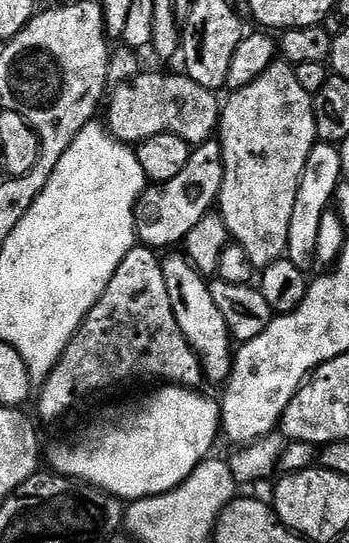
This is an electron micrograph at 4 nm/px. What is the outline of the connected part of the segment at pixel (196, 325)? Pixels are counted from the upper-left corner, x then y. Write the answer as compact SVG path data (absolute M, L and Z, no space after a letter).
M168 254L163 257L162 263L164 266L164 277L166 278L166 291L170 294L170 306L174 306L174 318L178 318L178 326L182 330L182 334L186 334L186 342L190 342L192 349L196 351L197 356L200 357L200 365L204 371L205 381L210 385L217 384L217 386L223 386L228 382L228 375L232 372L232 361L234 359L234 341L232 336L228 333L228 327L226 322L222 318L222 313L218 311L218 305L215 304L214 298L210 298L210 290L208 289L209 281L206 277L198 271L197 268L192 266L192 261L188 259L187 255L179 254L180 256L172 256L176 254Z

